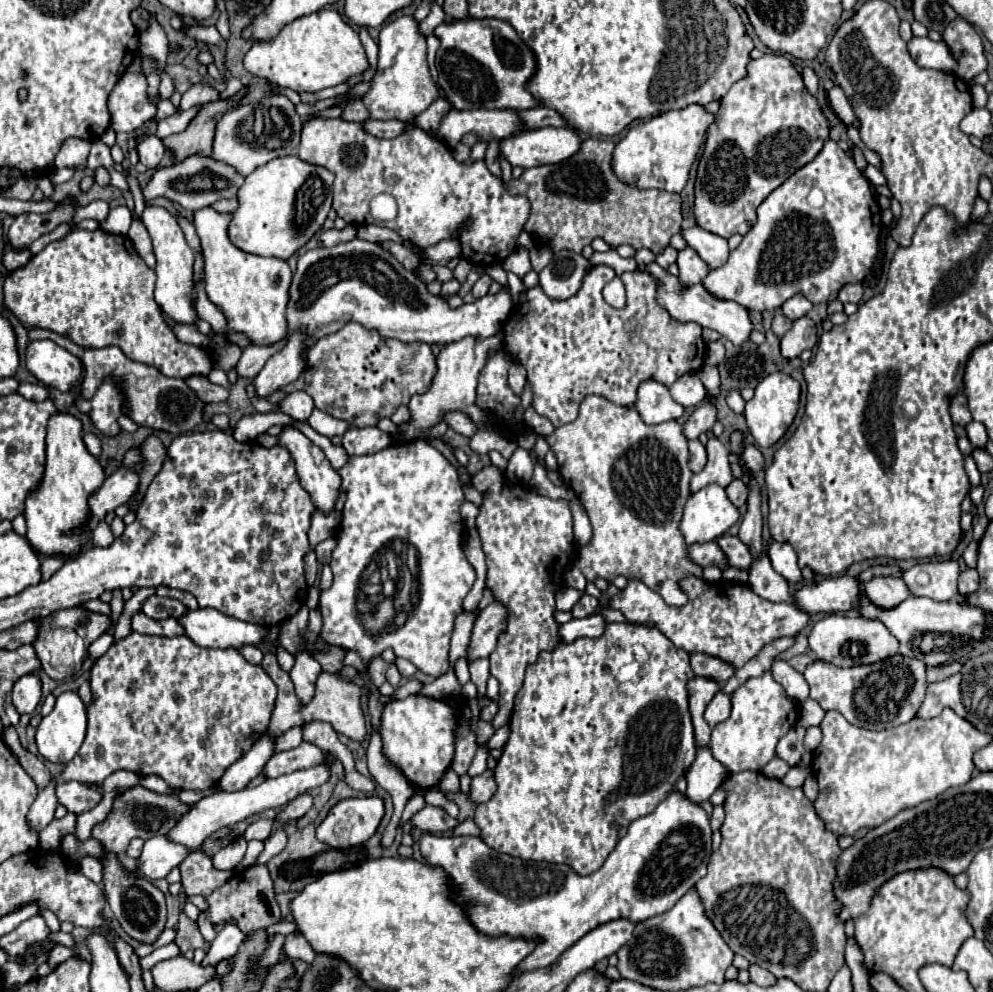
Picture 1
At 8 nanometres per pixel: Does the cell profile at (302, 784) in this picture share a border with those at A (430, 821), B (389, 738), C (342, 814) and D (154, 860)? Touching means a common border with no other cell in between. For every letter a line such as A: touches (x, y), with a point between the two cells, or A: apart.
A: apart
B: apart
C: apart
D: touches (179, 843)

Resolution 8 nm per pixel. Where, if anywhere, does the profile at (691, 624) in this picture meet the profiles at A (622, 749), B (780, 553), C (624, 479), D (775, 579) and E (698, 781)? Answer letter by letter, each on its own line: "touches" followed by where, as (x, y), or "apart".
A: touches (662, 633)
B: apart
C: touches (660, 593)
D: touches (766, 599)
E: apart

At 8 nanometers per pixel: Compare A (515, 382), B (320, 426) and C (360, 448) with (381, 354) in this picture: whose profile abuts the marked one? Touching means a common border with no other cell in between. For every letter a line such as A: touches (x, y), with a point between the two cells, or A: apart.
A: apart
B: touches (333, 417)
C: touches (364, 427)

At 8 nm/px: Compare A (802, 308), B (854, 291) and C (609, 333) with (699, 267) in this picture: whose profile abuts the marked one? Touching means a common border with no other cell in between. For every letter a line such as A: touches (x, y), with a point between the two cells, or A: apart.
A: apart
B: apart
C: apart

